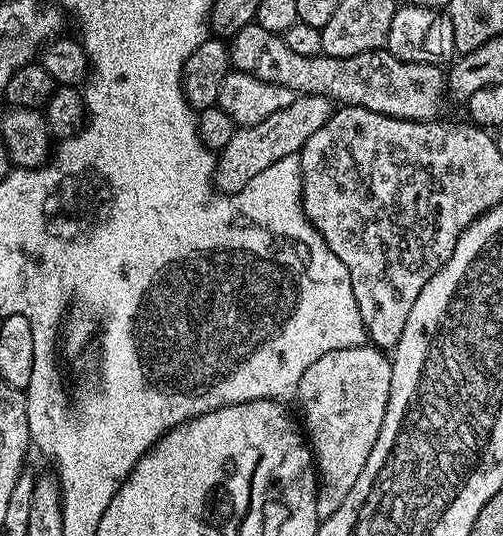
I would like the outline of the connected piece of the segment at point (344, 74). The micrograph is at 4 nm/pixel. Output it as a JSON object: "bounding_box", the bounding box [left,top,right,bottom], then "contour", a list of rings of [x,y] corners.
{"bounding_box":[229,23,447,121],"contour":[[[256,23],[240,29],[231,39],[229,59],[232,68],[239,73],[246,73],[260,81],[275,83],[279,87],[287,87],[294,95],[307,93],[327,97],[342,106],[358,105],[367,111],[375,111],[379,115],[387,115],[395,119],[408,121],[436,121],[442,116],[441,108],[447,102],[447,73],[440,65],[431,63],[411,63],[401,61],[389,53],[388,48],[363,51],[359,55],[346,57],[307,57],[298,55],[287,47],[284,36],[267,31]]]}

